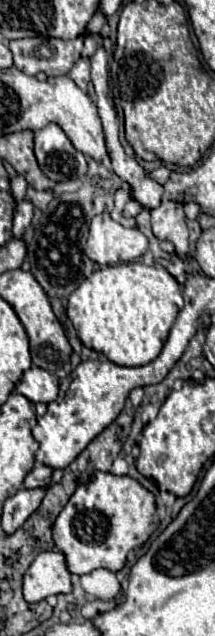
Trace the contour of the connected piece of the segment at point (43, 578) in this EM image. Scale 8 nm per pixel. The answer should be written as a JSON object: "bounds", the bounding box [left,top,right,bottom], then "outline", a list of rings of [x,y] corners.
{"bounds":[24,552,72,602],"outline":[[[40,552],[24,574],[26,602],[40,602],[50,594],[72,592],[70,572],[62,552]]]}

